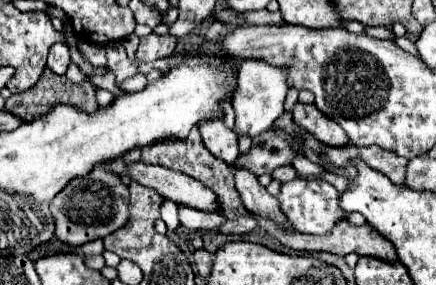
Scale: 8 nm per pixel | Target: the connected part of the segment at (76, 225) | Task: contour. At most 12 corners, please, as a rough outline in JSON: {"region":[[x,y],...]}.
{"region":[[96,166],[50,202],[56,238],[82,246],[128,222],[128,186]]}

